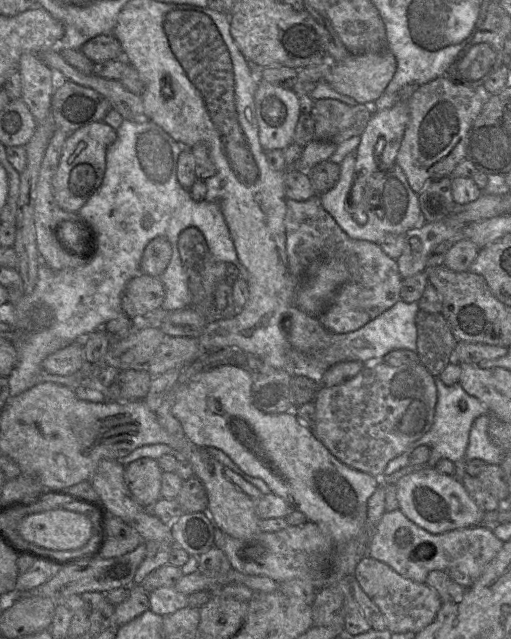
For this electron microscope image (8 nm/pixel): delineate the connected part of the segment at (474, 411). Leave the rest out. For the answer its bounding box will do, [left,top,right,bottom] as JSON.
[381,377,489,484]

